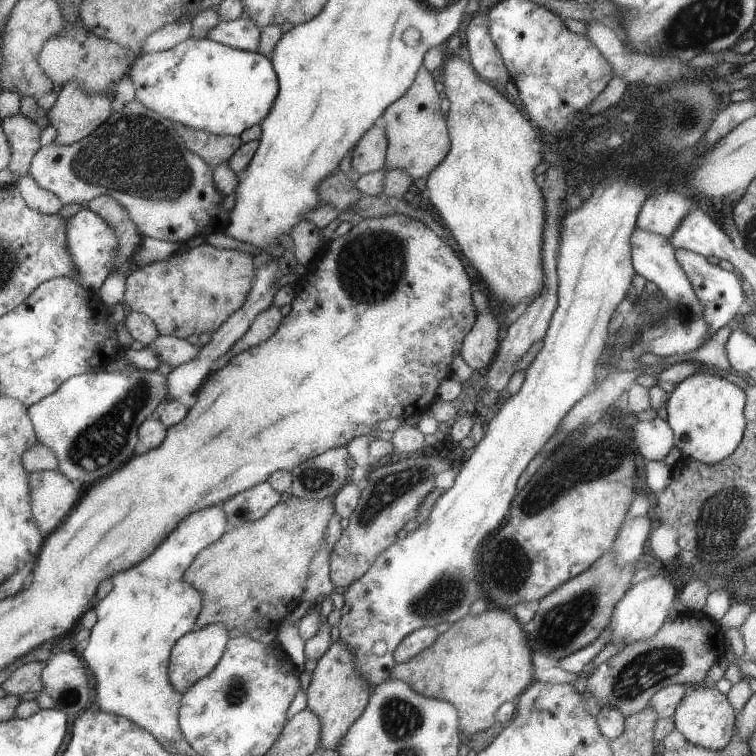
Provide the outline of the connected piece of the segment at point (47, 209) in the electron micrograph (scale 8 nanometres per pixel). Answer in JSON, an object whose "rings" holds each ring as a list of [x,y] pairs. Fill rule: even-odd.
{"rings":[[[29,174],[21,176],[14,185],[20,190],[25,204],[35,212],[57,215],[64,205],[58,196],[41,188]]]}

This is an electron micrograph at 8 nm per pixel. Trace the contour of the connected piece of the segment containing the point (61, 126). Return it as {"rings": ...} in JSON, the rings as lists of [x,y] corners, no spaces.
{"rings":[[[75,82],[64,84],[53,105],[47,111],[49,125],[53,126],[56,132],[52,142],[55,144],[73,144],[73,142],[84,139],[85,136],[95,131],[100,124],[103,124],[108,119],[109,114],[112,114],[111,104],[105,95],[103,92],[101,94],[89,94],[89,92],[85,92],[85,88],[81,88]]]}

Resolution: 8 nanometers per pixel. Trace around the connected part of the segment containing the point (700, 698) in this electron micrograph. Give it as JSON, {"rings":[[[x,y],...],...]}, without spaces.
{"rings":[[[698,686],[693,688],[687,696],[683,696],[673,712],[674,729],[692,745],[705,750],[719,751],[728,746],[733,736],[733,708],[727,696],[715,687]]]}

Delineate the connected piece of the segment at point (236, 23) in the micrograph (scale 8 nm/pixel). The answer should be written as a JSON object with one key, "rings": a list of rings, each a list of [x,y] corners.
{"rings":[[[241,16],[232,21],[218,21],[207,31],[205,39],[244,51],[256,52],[261,30],[249,18]]]}

